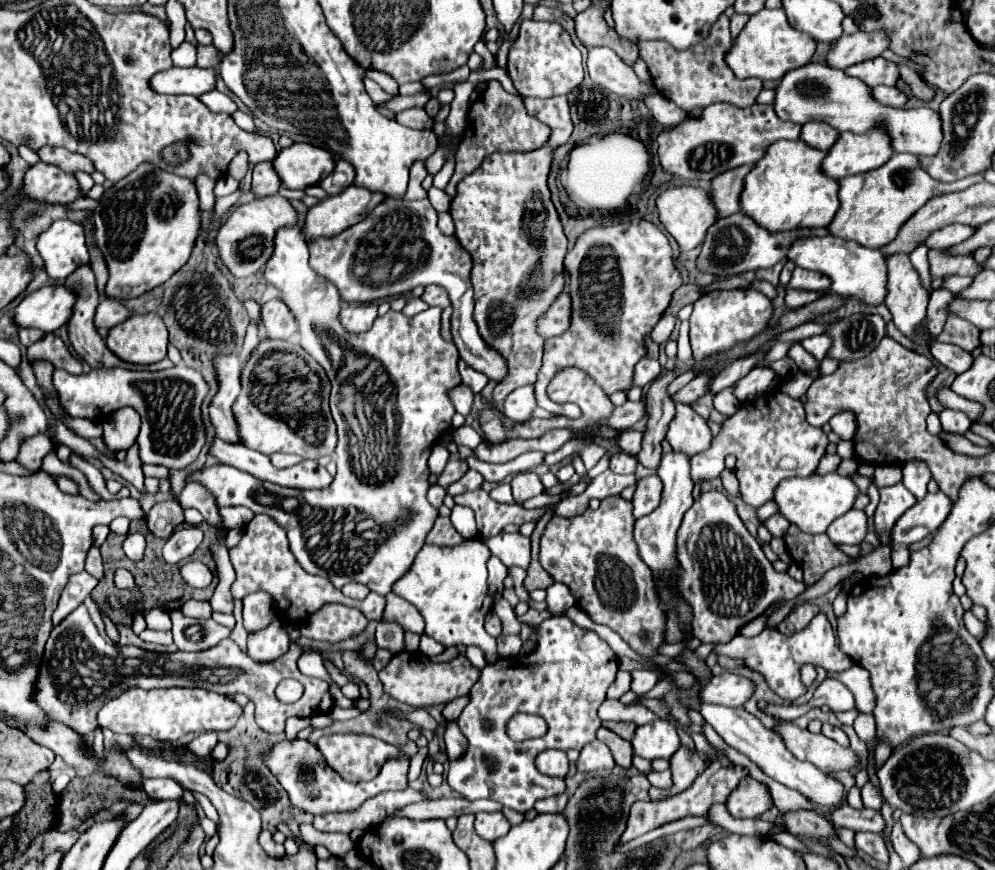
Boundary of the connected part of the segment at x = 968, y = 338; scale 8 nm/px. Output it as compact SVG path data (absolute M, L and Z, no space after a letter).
M949 316L945 330L941 332L941 336L937 336L937 340L955 344L955 346L971 352L973 348L979 346L979 330L973 324L969 324L967 320L959 320L957 316Z

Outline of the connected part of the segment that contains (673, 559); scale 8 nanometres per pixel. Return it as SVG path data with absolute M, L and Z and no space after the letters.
M671 452L661 458L661 468L657 470L659 478L663 480L663 500L657 510L649 516L639 518L635 522L635 542L639 546L641 560L651 568L653 578L657 584L661 582L675 582L679 578L679 560L677 560L677 544L675 532L683 520L683 514L693 506L693 482L689 480L689 456Z

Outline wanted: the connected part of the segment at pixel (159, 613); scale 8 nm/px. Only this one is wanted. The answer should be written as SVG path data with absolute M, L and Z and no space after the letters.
M153 608L145 614L145 620L147 620L147 628L151 630L163 630L163 632L169 632L171 630L171 616L167 610L163 608Z

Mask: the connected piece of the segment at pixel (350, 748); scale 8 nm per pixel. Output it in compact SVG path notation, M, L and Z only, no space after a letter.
M339 732L339 734L324 735L316 743L319 751L323 754L327 764L337 770L347 782L367 782L373 780L381 766L391 760L399 758L403 752L395 748L393 744L387 744L381 738L375 738L371 734L357 734L357 732Z

